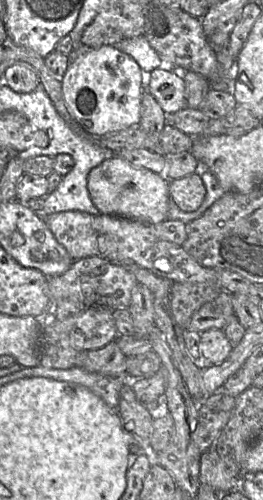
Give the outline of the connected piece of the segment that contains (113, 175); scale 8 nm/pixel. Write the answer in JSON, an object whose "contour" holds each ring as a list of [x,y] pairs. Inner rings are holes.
{"contour":[[[112,156],[94,167],[88,174],[90,198],[101,214],[137,219],[147,224],[167,220],[169,180],[145,168],[134,167],[119,156]]]}

